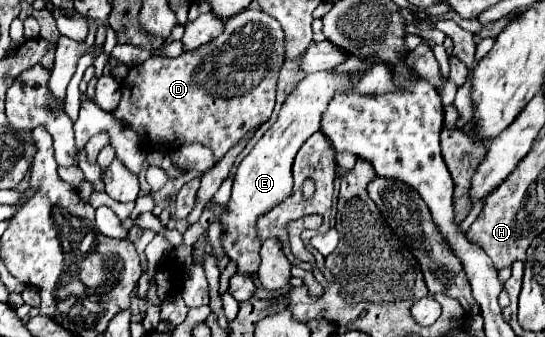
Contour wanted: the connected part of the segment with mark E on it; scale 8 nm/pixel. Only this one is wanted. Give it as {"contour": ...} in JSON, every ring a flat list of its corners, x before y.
{"contour":[[377,62,375,66,371,66,367,72,355,76,357,80,353,82,351,72,335,72,335,70,323,70,323,72,313,72,307,74,297,86,295,90,285,98,285,104,281,106,279,118,277,122,261,136,261,140,255,144,255,148,241,160,237,174,235,174,235,182,233,182,233,194,231,200,227,202,227,212,223,216,223,226,225,226,225,236,223,236,223,248,229,254,231,260,237,262,237,272,239,274,247,274,247,272,257,272,259,264,261,264,261,244,259,238,255,234,255,220,263,214,269,212,269,208,273,208,275,204,279,204,279,200,287,198,291,194,291,186,293,186,293,178,291,178,291,166,293,166,293,158,299,152,299,148,303,146,303,142,321,128,321,116,327,110,327,104,333,100,335,94,359,94,359,96,383,96,389,92,397,92,399,86,395,82,395,72,391,70,391,66,387,62]]}

